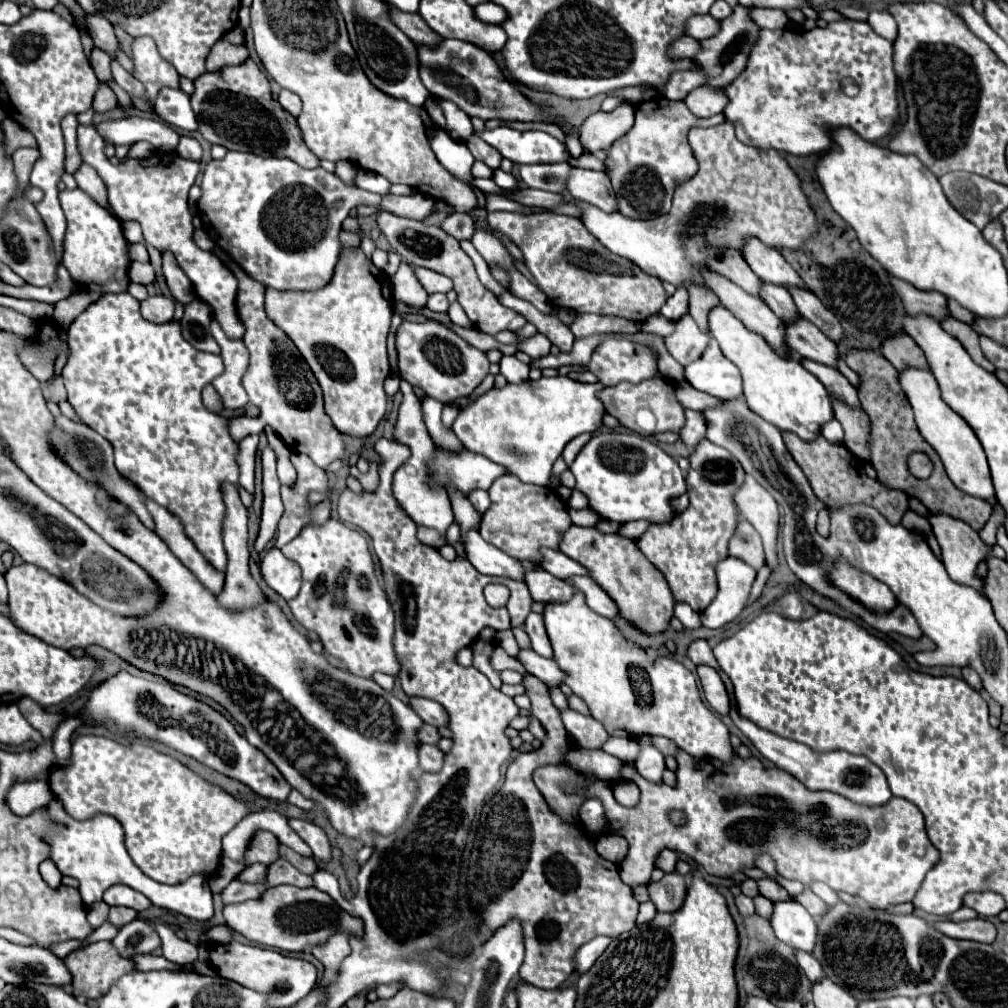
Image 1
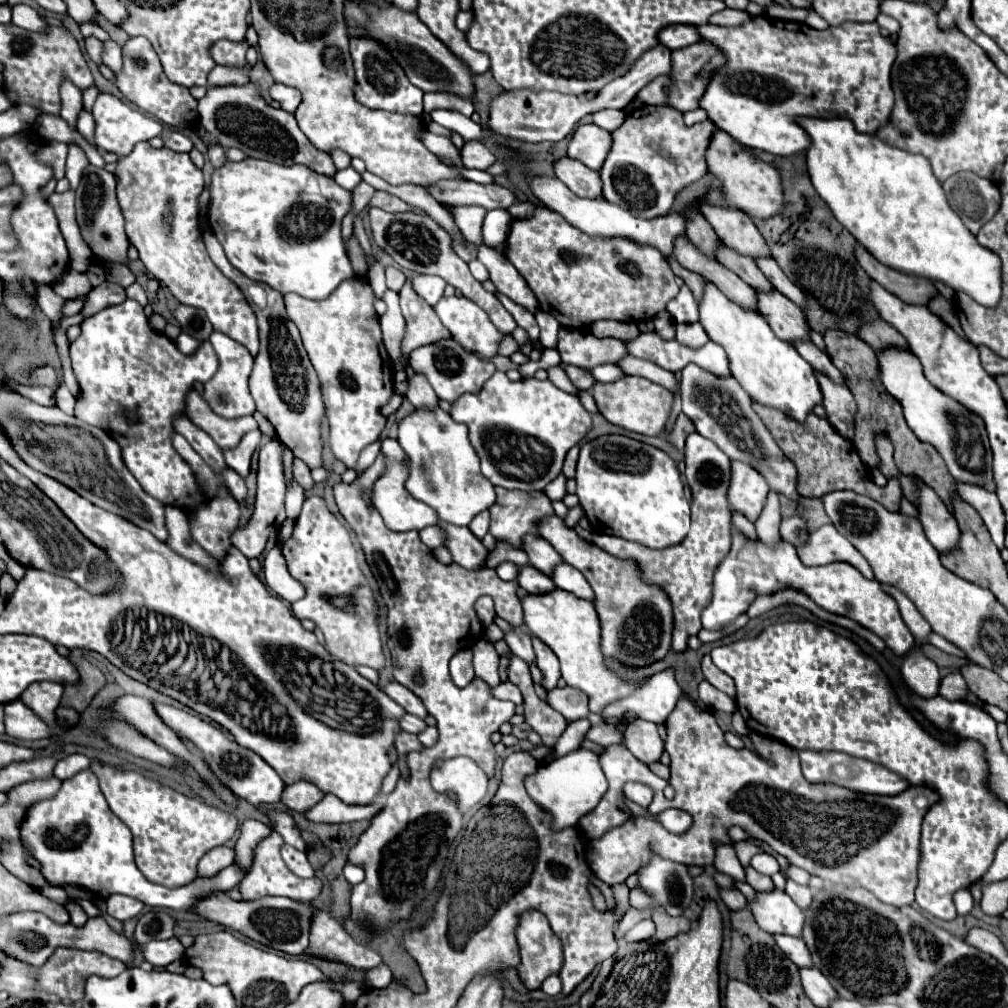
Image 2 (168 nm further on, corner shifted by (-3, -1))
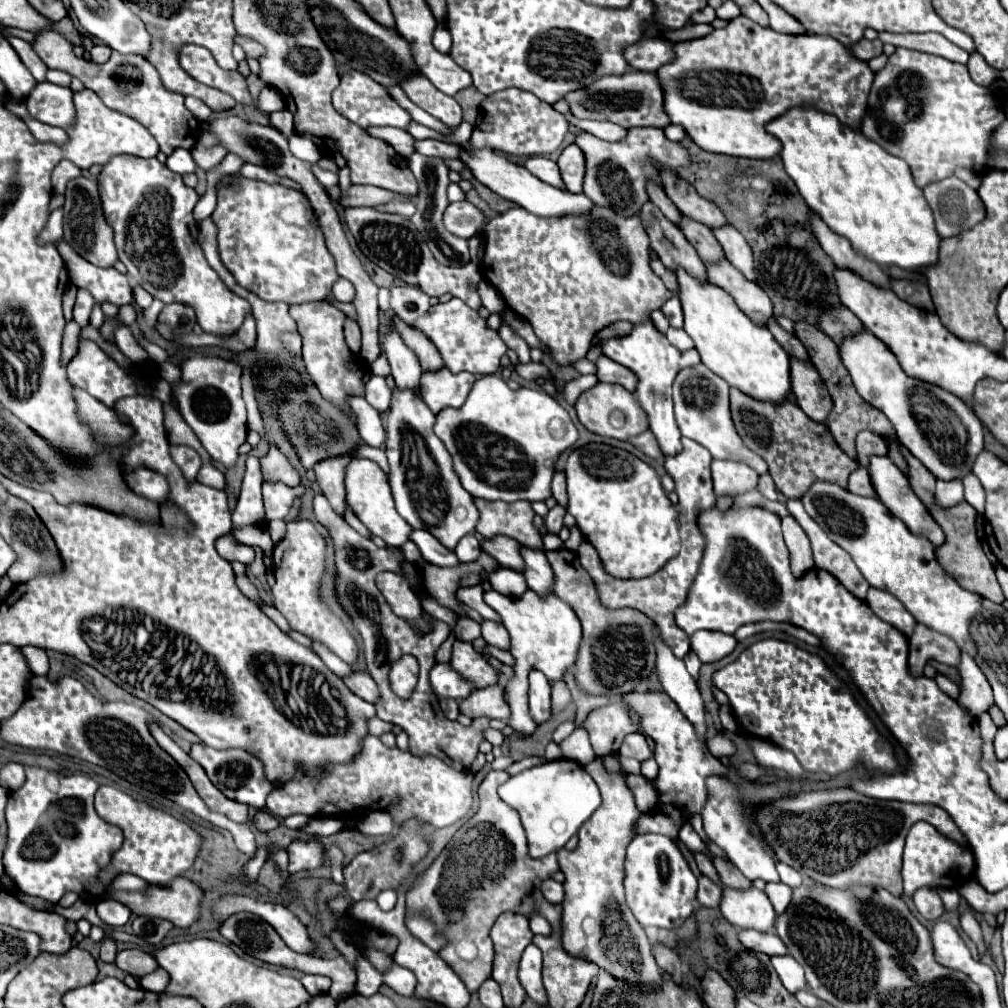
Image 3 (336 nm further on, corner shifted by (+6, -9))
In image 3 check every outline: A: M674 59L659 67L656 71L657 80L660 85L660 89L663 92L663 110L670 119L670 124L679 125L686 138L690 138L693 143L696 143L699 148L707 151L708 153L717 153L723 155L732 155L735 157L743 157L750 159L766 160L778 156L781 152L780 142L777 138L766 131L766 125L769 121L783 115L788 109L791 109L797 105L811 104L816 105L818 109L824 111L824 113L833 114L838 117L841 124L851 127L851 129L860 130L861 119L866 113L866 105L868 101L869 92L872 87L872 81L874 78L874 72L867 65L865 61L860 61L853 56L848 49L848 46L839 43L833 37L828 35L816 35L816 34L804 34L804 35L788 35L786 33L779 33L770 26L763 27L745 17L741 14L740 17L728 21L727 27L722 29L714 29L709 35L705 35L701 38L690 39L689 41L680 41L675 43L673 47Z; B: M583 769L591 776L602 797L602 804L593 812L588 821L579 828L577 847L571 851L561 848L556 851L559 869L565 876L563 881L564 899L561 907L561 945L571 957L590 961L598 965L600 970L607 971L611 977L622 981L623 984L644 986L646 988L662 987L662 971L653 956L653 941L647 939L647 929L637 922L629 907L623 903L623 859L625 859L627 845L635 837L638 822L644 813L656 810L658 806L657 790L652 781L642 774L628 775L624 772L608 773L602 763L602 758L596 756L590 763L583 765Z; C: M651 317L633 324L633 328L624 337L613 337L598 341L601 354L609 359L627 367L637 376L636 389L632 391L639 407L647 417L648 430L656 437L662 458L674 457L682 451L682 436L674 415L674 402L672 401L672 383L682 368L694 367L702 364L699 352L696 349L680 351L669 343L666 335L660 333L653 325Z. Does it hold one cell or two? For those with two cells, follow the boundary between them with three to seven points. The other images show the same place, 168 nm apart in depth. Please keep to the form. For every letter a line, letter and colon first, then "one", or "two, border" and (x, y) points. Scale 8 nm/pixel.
A: one
B: two, border (627, 775), (625, 777), (627, 787), (632, 793), (636, 808), (641, 814)
C: one

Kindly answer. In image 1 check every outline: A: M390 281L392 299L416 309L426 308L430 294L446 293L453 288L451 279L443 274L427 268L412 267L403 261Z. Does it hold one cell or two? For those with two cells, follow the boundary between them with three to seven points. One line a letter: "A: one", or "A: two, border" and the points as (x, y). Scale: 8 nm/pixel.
A: two, border (414, 267), (415, 278), (429, 295)

